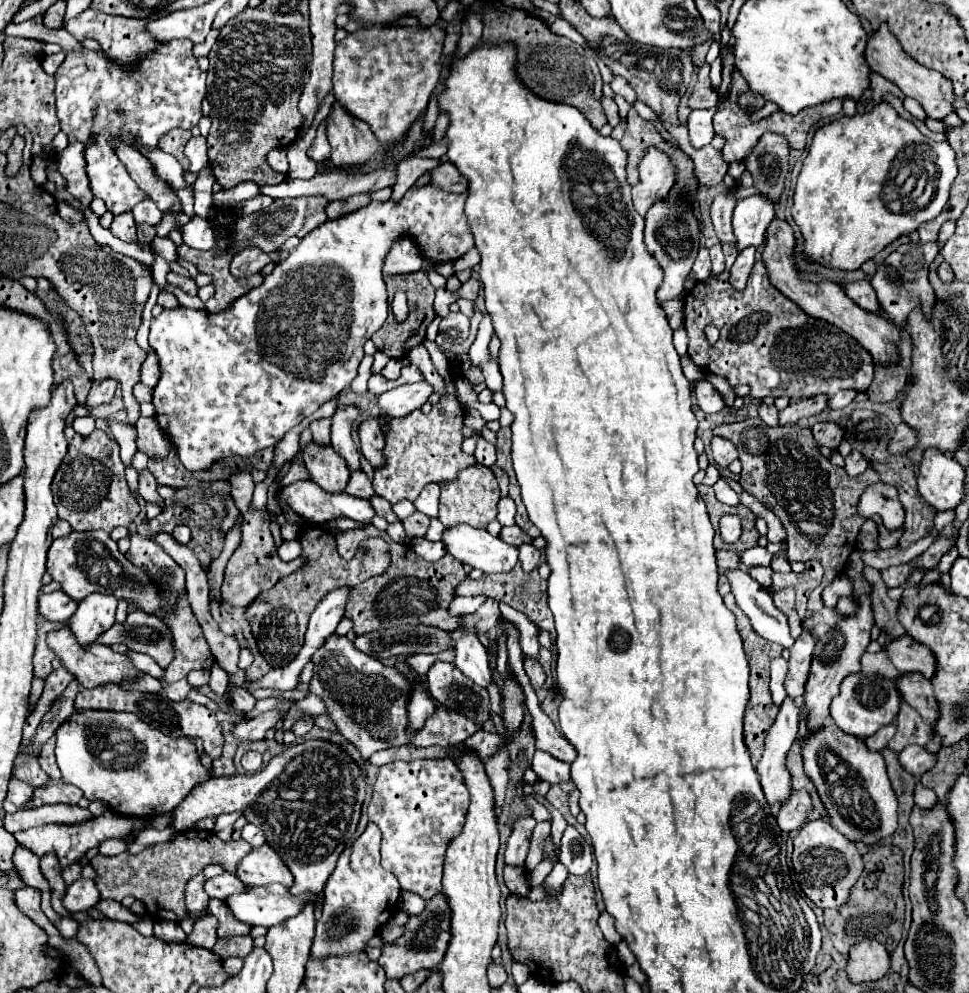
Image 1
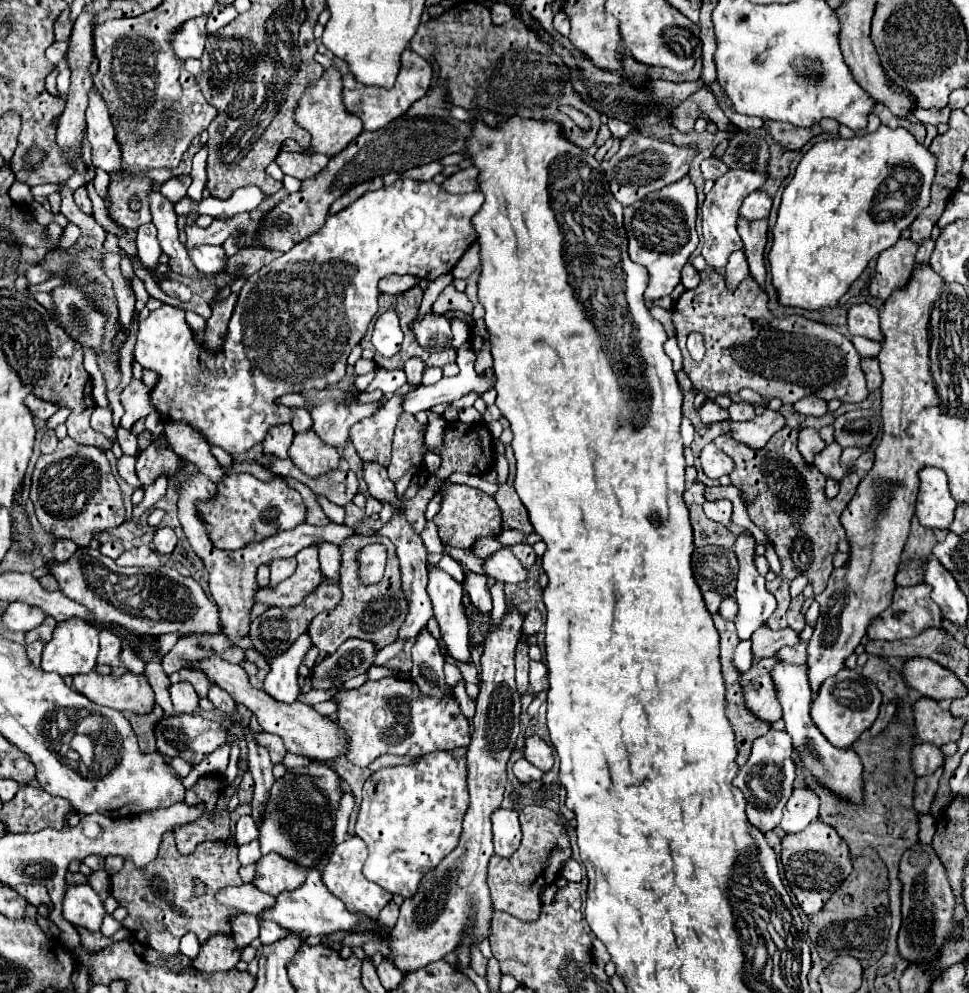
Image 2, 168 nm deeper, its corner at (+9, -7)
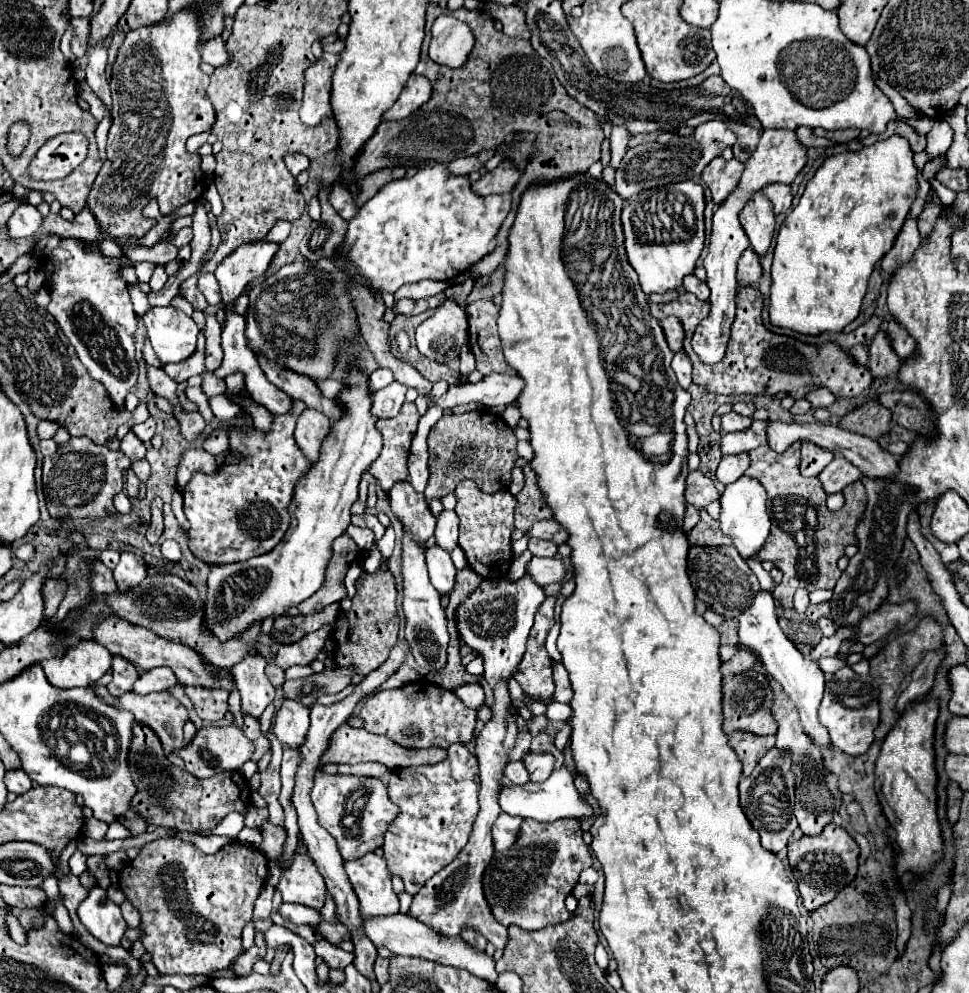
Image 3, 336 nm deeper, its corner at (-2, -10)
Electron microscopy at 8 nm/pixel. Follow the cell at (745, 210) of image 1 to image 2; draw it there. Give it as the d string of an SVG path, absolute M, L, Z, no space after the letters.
M756 190L756 192L746 196L746 200L744 200L742 208L740 208L740 216L748 218L748 220L768 218L770 208L772 208L772 198L764 190Z

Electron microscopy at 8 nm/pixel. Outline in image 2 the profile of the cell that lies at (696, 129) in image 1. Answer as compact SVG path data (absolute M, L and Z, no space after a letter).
M688 176L624 208L624 228L628 236L630 260L642 264L650 274L648 288L644 292L646 300L658 300L668 296L680 282L680 270L698 246L698 234L694 222L696 222L696 188Z

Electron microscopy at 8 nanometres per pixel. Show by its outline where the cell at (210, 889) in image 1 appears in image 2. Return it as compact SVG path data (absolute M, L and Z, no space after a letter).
M242 884L238 888L220 890L220 894L216 898L220 898L220 902L224 902L228 906L236 906L254 916L260 916L262 912L270 910L276 904L274 896L260 892L254 884Z

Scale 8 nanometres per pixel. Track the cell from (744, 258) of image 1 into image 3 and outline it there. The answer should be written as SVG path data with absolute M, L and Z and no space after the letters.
M749 247L745 249L745 253L741 255L739 263L737 263L737 281L741 287L747 285L757 285L761 279L761 265L759 265L759 255Z

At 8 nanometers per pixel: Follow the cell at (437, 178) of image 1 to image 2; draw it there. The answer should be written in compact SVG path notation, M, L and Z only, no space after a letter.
M468 166L468 168L452 174L452 176L444 182L444 188L446 188L448 192L454 192L454 194L478 190L478 168Z

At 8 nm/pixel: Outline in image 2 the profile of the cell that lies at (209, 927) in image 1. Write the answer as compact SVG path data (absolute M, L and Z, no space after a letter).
M216 936L200 946L200 954L192 966L200 972L228 972L236 968L236 964L240 962L240 954L242 948L232 938Z

